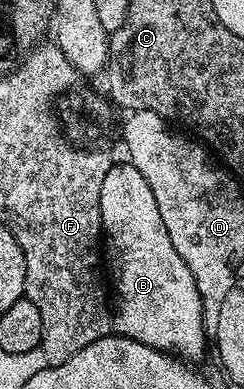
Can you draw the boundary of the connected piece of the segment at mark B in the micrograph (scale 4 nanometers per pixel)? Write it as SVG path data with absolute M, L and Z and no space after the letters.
M130 161L122 162L111 166L109 173L105 173L105 185L101 185L101 221L106 250L107 247L111 250L109 279L115 282L111 317L114 334L141 341L141 345L168 352L184 361L195 361L191 359L201 358L203 350L209 347L197 281L193 281L189 265L181 261L181 253L177 253L173 241L169 241L169 229L165 229L165 221L161 221L161 209L157 209L157 200L153 197L153 189L149 189L149 181L141 177Z

